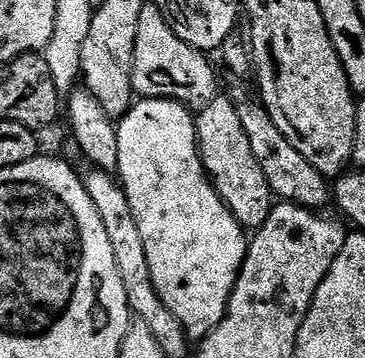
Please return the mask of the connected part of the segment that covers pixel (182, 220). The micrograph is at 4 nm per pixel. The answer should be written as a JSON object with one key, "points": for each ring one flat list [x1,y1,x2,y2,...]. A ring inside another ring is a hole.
{"points":[[141,98,134,101,124,117,116,123,117,143,119,144,119,164,116,173,119,175,119,181,125,187,125,195,131,204,131,212,135,216,135,224,139,224,139,236,143,238,143,248,147,254,147,265,151,268,151,280,155,284,155,292,159,292,159,300,171,308,171,316,179,320,185,335,190,340,200,340,207,337,213,329,221,323,225,315,225,309,229,303,231,292,237,283,237,277,241,271,241,265,245,259,247,249,246,231,235,220,233,214,226,208,225,202,217,194,209,175,205,173,201,156,197,153,197,123,195,121,194,111,181,102,172,102,170,98]]}

